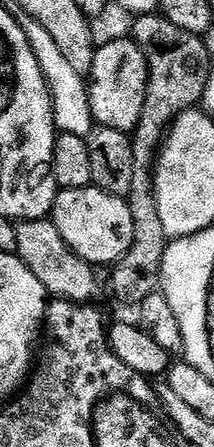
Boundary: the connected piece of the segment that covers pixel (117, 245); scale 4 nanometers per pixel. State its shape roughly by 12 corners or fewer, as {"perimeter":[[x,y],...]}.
{"perimeter":[[94,185],[58,189],[51,221],[84,262],[131,248],[128,201]]}

